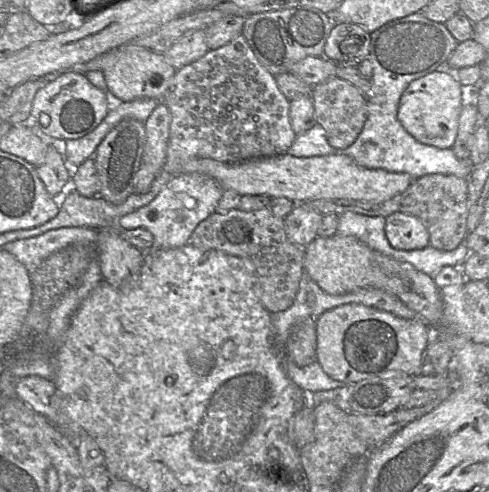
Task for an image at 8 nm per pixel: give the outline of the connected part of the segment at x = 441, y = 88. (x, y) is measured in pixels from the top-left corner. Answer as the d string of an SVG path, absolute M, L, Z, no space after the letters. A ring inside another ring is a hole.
M432 72L412 81L404 91L399 102L398 119L406 131L420 143L440 149L452 148L467 94L467 90L457 81L455 72Z

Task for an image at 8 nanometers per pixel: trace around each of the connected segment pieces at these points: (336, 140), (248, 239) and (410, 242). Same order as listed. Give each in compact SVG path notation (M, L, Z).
M332 77L312 87L315 121L326 132L329 144L336 149L351 146L363 130L368 117L367 100L361 91L338 77Z
M238 208L226 213L215 211L197 225L187 244L246 260L258 280L261 303L270 314L284 311L293 304L304 275L304 248L289 241L284 219L276 217L268 208L247 212Z
M396 212L386 218L385 236L396 250L418 250L429 245L429 233L421 220L413 215Z

